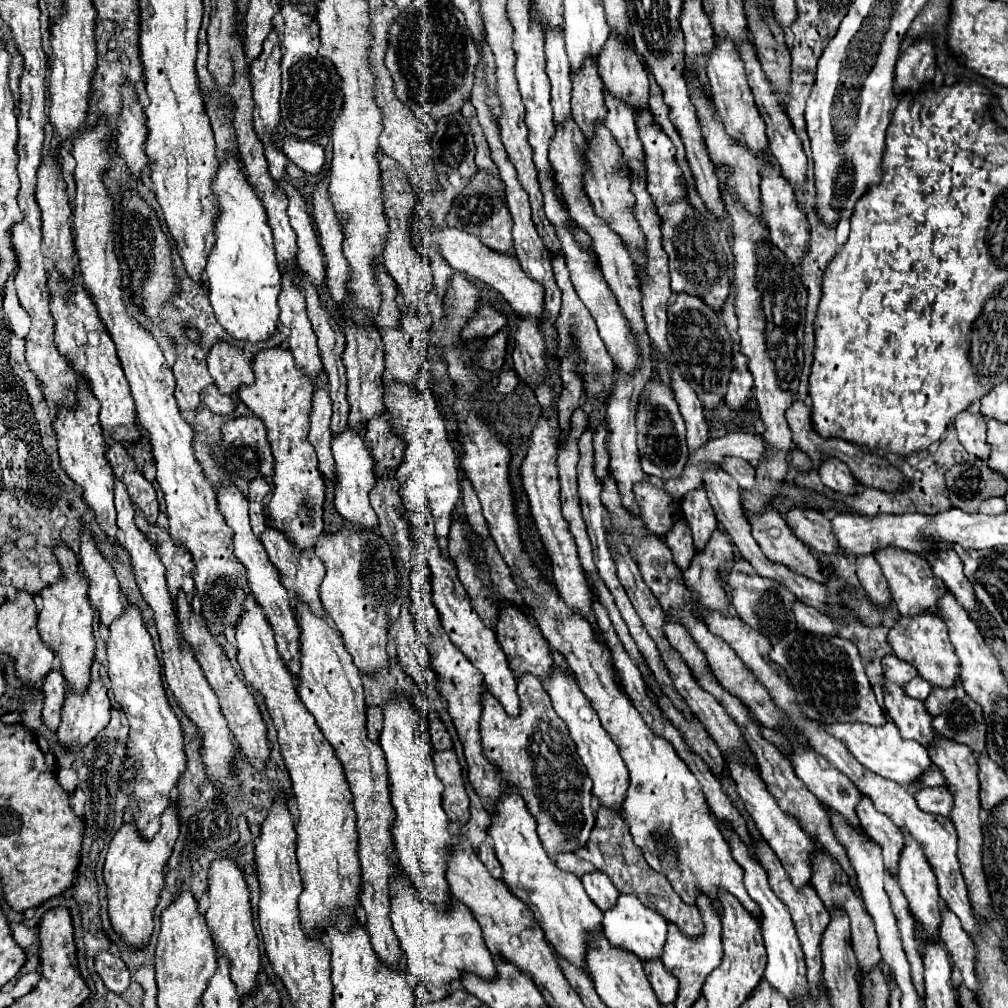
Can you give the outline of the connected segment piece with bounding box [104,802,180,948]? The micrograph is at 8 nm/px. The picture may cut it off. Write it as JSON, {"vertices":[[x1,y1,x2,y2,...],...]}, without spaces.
{"vertices":[[172,802,162,814,162,828,154,838,146,840,138,832,134,820,128,820,112,838,104,864,104,878,108,884,108,914,114,930,130,946,136,948,146,946,154,930,152,916,160,900,160,890,164,886,162,868,172,852,172,844,176,842,178,832,180,832,180,812,178,812,178,804]]}

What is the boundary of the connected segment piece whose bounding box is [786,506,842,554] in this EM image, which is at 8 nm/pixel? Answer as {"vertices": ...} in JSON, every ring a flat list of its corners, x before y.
{"vertices":[[794,506,786,512,786,522,790,524,792,532,810,548,826,554,842,554,830,532,830,520,826,514,812,508]]}

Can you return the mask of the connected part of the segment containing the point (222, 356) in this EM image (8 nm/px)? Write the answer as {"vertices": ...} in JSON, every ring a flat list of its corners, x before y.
{"vertices":[[218,340,210,348,210,352,208,352,208,370,210,370,210,376,214,378,214,384,220,388,222,394,236,394,242,384,252,384,252,380,254,380,252,362,244,356,244,350,234,346,234,344,228,344,224,340]]}

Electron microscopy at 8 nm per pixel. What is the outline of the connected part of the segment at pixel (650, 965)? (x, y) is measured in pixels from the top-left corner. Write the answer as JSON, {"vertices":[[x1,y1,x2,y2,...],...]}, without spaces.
{"vertices":[[660,958,656,960,646,960,644,962,644,970,646,976,660,1000,660,1004,670,1004,676,1000,676,992,678,992,678,980,674,974,670,974,664,964,660,962]]}

